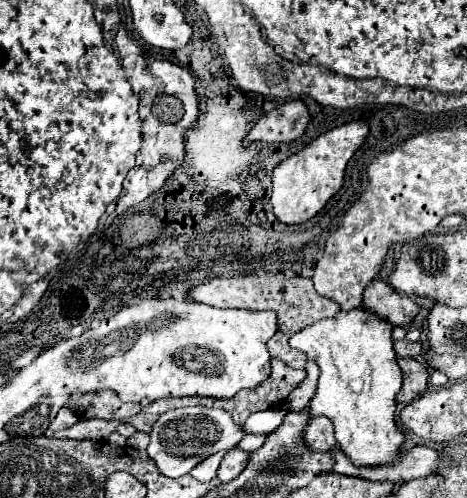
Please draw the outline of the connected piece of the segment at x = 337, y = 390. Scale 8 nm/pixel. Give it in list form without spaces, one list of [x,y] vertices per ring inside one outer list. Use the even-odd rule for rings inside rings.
[[[359,306],[349,312],[339,312],[335,318],[319,320],[307,326],[305,330],[299,330],[289,340],[289,344],[295,350],[307,354],[307,358],[313,360],[321,370],[317,392],[309,404],[309,418],[313,416],[331,418],[331,422],[335,424],[337,444],[357,466],[395,462],[399,446],[405,442],[405,436],[397,430],[395,424],[395,394],[401,388],[401,370],[395,362],[397,358],[395,358],[391,334],[393,334],[393,326],[387,324],[387,320]]]

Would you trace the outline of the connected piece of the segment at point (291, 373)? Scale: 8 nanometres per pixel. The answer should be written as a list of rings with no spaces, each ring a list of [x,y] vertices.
[[[271,358],[271,376],[253,390],[243,390],[229,400],[223,400],[219,408],[225,408],[237,424],[245,424],[249,414],[281,406],[291,390],[295,390],[305,380],[305,370],[293,370],[281,360]]]

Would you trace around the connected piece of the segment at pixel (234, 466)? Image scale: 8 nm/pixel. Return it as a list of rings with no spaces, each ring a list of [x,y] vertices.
[[[233,448],[231,452],[227,452],[221,460],[221,466],[219,466],[219,472],[217,472],[217,478],[221,482],[231,482],[235,476],[239,476],[243,472],[243,468],[247,466],[247,452],[239,450],[239,448]]]

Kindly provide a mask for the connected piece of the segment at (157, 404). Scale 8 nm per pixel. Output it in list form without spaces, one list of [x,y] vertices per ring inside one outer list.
[[[193,396],[169,398],[169,400],[155,400],[155,402],[149,402],[145,408],[141,408],[141,412],[131,418],[131,424],[133,424],[137,430],[149,432],[151,426],[157,422],[157,418],[159,418],[163,412],[167,412],[167,410],[171,410],[171,408],[191,406],[191,404],[201,404],[201,402],[197,402],[197,398],[193,398]]]

